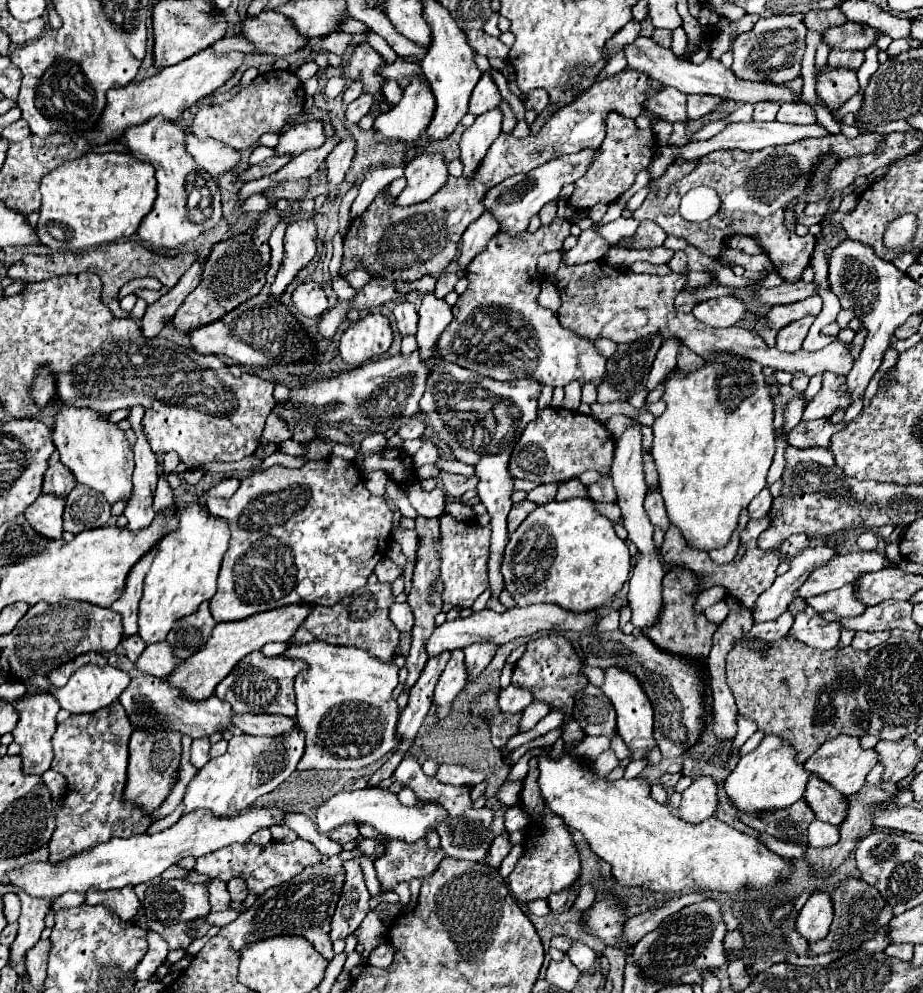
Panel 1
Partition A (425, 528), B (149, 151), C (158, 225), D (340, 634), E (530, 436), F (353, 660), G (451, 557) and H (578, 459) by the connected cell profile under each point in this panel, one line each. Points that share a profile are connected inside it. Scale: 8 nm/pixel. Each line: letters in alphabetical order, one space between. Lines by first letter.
A
B C
D
E H
F
G

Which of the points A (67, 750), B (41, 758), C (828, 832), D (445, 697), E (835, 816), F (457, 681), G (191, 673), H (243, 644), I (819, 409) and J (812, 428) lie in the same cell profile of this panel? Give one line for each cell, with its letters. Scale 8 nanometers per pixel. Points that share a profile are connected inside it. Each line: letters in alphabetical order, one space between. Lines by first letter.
A
B
C
D F
E
G H
I
J

